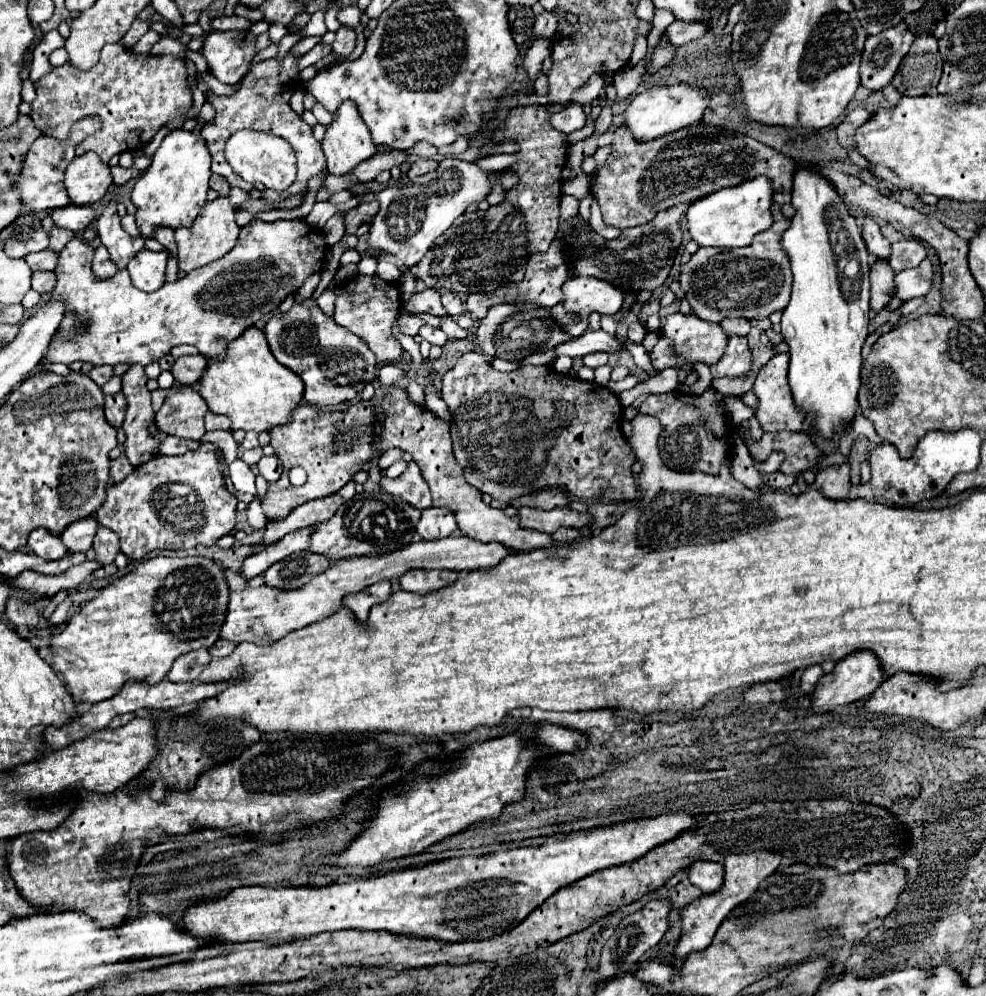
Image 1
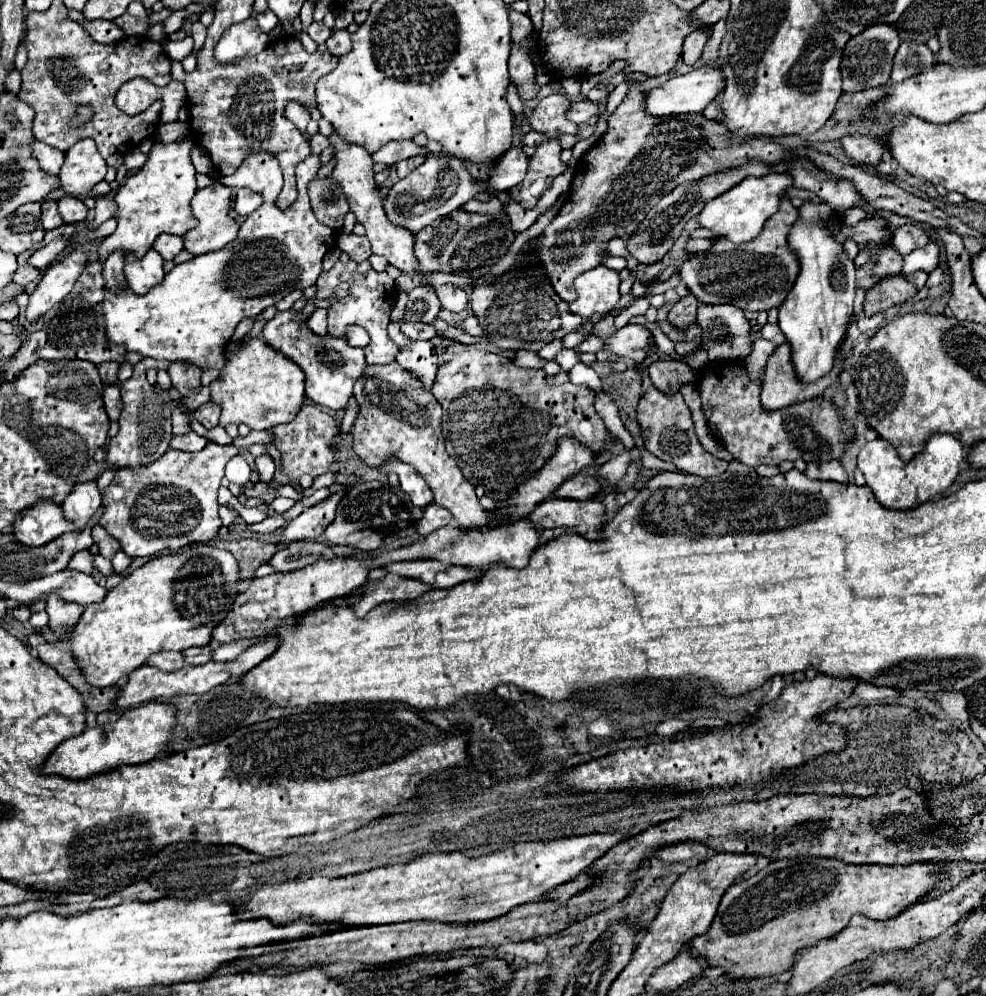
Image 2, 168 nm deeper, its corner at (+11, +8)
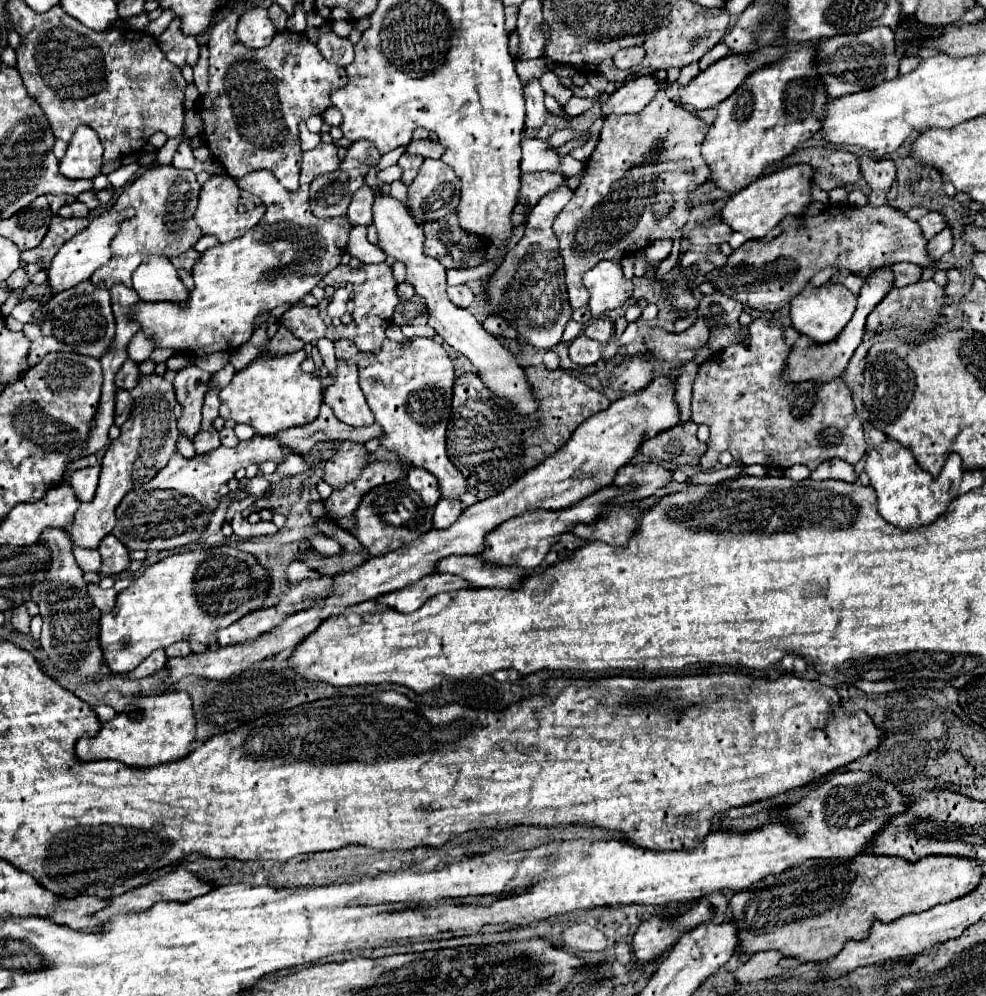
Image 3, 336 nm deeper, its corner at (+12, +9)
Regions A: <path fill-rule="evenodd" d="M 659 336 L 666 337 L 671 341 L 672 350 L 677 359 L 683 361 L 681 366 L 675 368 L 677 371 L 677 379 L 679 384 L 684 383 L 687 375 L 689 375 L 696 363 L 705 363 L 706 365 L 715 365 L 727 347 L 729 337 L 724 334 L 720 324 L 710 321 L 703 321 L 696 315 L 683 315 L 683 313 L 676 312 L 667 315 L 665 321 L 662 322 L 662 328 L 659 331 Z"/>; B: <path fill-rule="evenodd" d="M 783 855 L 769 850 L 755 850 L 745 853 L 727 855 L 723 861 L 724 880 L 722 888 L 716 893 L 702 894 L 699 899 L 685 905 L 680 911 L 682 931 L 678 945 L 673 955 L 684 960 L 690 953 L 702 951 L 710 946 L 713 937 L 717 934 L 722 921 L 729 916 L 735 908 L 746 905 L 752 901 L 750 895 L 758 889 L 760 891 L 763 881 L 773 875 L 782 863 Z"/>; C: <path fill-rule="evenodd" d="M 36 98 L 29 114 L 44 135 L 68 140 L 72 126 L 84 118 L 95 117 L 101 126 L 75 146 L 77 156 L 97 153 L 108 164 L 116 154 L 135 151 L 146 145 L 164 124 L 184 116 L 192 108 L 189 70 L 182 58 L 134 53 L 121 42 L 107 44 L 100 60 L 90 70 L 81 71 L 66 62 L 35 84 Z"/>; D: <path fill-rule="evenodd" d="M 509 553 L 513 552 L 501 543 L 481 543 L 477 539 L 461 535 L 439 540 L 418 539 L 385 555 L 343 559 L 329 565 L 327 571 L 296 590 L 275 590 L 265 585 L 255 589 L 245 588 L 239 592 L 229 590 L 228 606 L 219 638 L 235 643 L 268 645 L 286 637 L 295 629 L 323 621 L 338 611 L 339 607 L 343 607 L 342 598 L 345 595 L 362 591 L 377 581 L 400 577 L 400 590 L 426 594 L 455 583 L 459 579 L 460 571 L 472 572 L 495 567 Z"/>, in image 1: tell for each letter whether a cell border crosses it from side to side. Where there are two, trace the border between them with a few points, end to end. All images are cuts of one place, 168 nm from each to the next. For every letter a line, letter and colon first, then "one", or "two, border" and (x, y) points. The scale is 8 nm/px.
A: one
B: one
C: one
D: two, border (458, 572), (444, 568), (409, 568), (400, 577)

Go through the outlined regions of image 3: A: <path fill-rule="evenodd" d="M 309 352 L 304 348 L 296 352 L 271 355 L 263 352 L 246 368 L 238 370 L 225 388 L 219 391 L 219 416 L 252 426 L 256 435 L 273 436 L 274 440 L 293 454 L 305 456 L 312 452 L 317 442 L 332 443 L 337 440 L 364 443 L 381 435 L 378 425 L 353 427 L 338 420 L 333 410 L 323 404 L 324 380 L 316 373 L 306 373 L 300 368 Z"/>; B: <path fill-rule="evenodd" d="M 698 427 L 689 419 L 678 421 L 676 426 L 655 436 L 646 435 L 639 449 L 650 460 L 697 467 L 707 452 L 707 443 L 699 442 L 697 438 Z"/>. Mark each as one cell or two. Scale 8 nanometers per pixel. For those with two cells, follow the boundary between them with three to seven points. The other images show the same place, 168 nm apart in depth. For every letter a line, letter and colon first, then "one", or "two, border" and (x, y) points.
A: two, border (323, 404), (311, 421), (300, 426), (279, 429), (272, 435)
B: one

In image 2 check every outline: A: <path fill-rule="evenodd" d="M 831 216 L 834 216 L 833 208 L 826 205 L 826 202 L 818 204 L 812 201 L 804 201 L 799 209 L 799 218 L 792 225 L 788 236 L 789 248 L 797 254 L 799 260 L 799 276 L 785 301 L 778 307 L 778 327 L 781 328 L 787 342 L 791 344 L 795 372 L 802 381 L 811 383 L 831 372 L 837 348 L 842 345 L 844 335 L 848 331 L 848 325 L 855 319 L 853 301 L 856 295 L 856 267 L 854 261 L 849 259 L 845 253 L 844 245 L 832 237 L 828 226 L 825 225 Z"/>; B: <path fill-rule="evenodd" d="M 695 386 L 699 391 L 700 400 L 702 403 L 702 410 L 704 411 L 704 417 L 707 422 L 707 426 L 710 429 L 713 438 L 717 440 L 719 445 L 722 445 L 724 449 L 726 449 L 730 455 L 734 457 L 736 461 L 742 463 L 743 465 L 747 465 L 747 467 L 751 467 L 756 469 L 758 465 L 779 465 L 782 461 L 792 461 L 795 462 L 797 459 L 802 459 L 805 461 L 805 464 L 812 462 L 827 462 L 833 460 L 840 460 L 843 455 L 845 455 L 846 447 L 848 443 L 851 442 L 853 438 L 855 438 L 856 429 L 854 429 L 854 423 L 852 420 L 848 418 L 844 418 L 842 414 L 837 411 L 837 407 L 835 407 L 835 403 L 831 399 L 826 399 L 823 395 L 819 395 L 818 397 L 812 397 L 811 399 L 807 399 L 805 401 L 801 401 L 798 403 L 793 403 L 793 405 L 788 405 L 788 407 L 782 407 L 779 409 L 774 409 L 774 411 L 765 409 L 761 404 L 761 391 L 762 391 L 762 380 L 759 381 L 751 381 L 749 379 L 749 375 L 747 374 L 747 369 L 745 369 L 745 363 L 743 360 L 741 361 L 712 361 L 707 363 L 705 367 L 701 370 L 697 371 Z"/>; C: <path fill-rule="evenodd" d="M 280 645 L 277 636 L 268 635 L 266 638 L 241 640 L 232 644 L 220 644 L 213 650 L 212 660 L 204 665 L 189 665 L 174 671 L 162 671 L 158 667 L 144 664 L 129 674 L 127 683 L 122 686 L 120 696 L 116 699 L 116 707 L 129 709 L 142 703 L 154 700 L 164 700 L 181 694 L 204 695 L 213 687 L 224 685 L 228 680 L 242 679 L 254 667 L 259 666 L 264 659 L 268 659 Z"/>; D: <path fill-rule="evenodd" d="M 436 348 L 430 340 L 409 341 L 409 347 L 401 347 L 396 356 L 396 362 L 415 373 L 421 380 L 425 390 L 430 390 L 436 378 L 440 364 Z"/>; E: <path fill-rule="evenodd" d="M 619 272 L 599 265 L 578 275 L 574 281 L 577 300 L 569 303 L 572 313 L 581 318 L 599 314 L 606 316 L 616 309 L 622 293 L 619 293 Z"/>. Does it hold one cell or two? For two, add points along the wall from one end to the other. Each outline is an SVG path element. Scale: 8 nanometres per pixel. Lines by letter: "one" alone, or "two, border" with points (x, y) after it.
A: one
B: one
C: two, border (261, 639), (250, 644), (230, 660), (212, 660)
D: one
E: one

